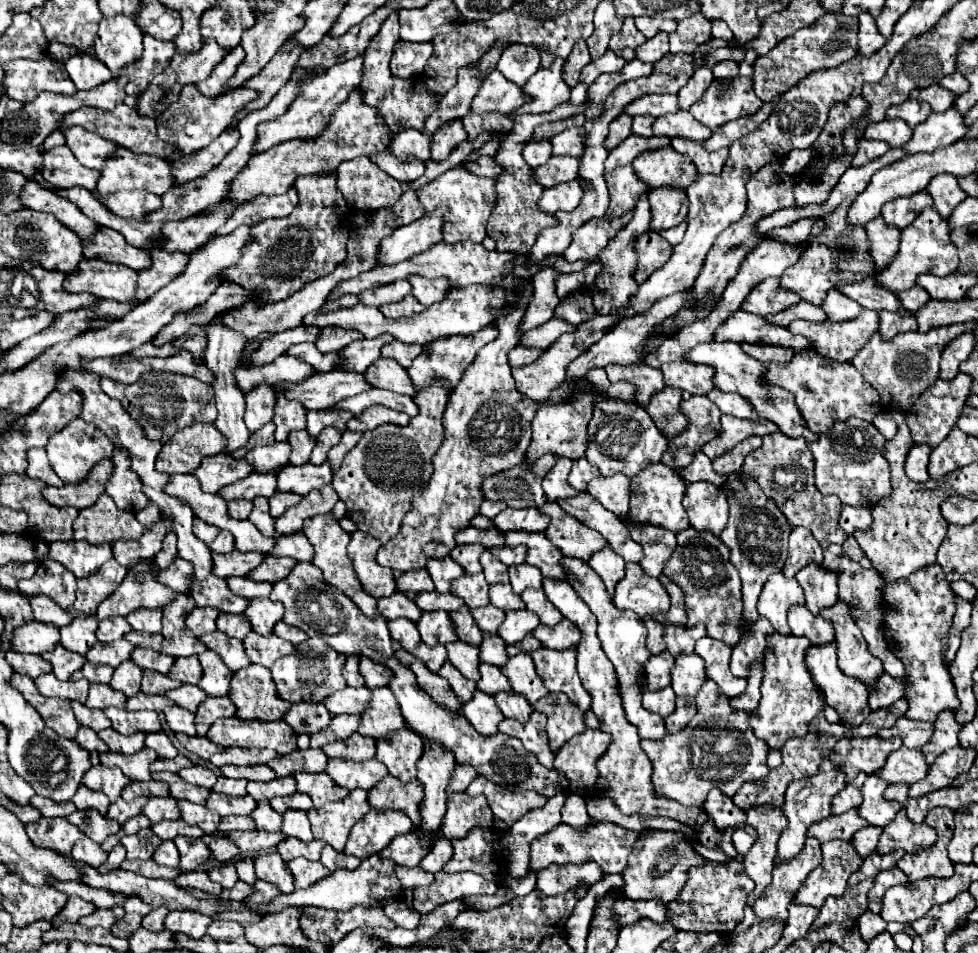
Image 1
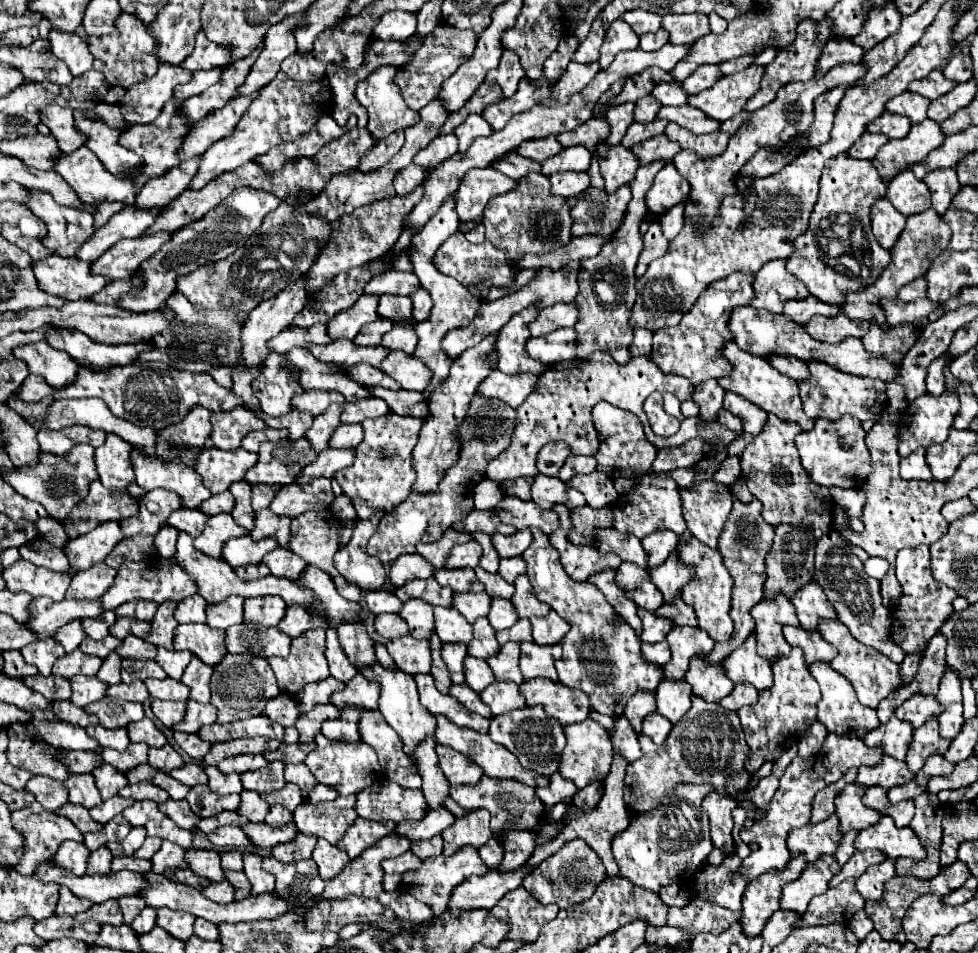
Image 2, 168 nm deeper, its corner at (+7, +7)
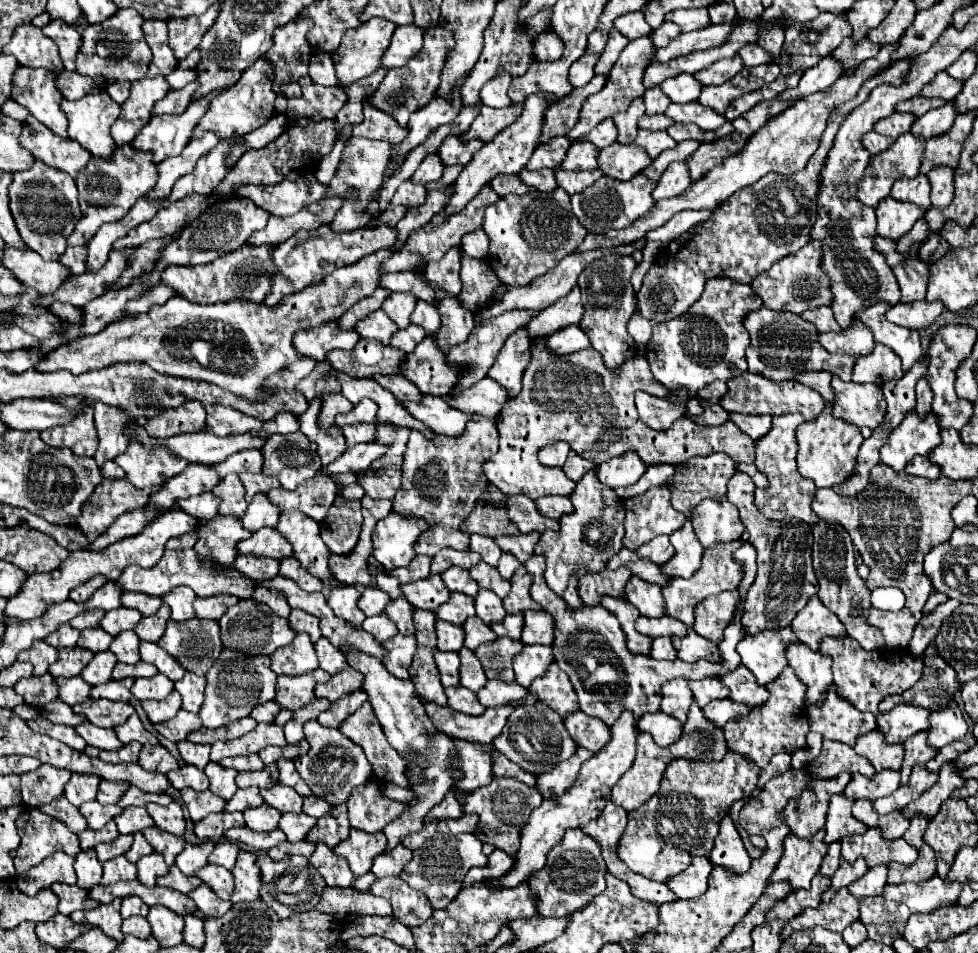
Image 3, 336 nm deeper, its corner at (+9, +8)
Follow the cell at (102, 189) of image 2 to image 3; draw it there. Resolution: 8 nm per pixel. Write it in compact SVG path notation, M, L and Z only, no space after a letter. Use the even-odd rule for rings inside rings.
M31 114L23 122L19 144L27 148L37 160L43 160L53 168L67 172L73 178L83 170L83 166L91 158L91 154L79 142L71 138L59 138L49 128L39 124L39 120L35 120Z

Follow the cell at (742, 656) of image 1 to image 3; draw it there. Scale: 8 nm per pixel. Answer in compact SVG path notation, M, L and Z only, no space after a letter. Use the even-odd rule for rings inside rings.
M743 666L733 670L731 674L721 676L721 682L731 690L729 698L745 704L749 710L759 708L767 700L767 688L755 684L755 676L751 676L751 672Z

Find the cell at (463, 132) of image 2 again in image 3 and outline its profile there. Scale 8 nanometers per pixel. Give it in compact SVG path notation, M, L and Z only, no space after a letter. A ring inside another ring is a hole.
M449 136L441 148L439 148L439 160L443 166L455 166L455 164L469 164L471 156L483 146L481 140L461 142L455 136Z

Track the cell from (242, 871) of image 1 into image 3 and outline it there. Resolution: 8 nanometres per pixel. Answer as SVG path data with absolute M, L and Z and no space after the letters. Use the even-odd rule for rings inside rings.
M217 842L215 844L215 850L213 854L209 856L209 862L211 864L217 864L217 866L223 866L227 870L231 870L235 866L235 860L237 860L237 854L239 854L239 846L235 842Z

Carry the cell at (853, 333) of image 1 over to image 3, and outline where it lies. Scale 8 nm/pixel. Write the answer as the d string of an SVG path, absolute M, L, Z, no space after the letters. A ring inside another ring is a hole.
M859 320L855 322L855 328L849 328L843 332L821 334L819 342L831 354L849 354L855 358L869 356L875 346L871 330L865 328L865 324L861 324Z

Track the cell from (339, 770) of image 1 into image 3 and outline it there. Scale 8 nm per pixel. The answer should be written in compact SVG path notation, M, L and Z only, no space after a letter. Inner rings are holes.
M309 720L305 724L305 738L311 748L307 754L295 758L295 766L299 776L305 780L305 784L311 788L311 792L317 798L329 802L331 806L339 806L347 802L347 798L357 786L369 782L373 768L371 764L367 764L363 748L347 740L347 736L343 736L337 728L323 728L317 720Z

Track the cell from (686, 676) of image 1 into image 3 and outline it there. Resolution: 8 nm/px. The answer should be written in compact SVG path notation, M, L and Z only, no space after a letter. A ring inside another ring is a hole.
M689 630L687 636L673 640L673 648L679 652L679 658L685 662L695 662L695 660L711 660L711 662L721 662L719 648L711 644L707 638L699 636L695 630Z

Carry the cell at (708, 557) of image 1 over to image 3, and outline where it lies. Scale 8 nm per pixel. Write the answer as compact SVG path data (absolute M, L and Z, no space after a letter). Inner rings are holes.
M727 590L717 596L709 596L701 604L695 606L695 626L693 630L701 634L703 638L711 640L713 644L719 644L723 640L723 630L733 622L737 604L739 604L739 592Z

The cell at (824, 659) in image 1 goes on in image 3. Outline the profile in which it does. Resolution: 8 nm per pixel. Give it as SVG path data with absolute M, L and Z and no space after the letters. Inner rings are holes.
M835 686L827 692L821 708L807 708L807 718L813 732L849 746L855 744L859 734L875 730L875 716L871 712L859 712L847 700L839 700Z

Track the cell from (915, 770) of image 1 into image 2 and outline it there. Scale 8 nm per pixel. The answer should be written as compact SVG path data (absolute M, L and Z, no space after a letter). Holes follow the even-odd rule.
M883 757L881 765L875 767L859 767L859 775L857 775L857 783L861 785L883 785L885 789L891 789L895 785L903 785L909 783L915 777L915 773L909 771L905 761L899 761L895 757Z

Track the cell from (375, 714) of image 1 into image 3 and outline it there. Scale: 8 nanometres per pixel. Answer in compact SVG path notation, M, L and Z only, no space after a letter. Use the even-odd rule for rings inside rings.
M345 666L341 672L331 676L331 680L327 684L317 684L315 696L327 698L333 702L349 692L355 692L355 688L361 688L361 684L363 684L363 676L359 676L359 672L355 672L355 668Z

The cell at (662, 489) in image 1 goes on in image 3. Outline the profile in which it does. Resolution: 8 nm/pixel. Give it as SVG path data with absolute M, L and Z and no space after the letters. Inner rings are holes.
M657 486L641 496L625 500L625 510L623 544L633 552L655 536L673 534L685 522L685 516L671 506L667 486Z

